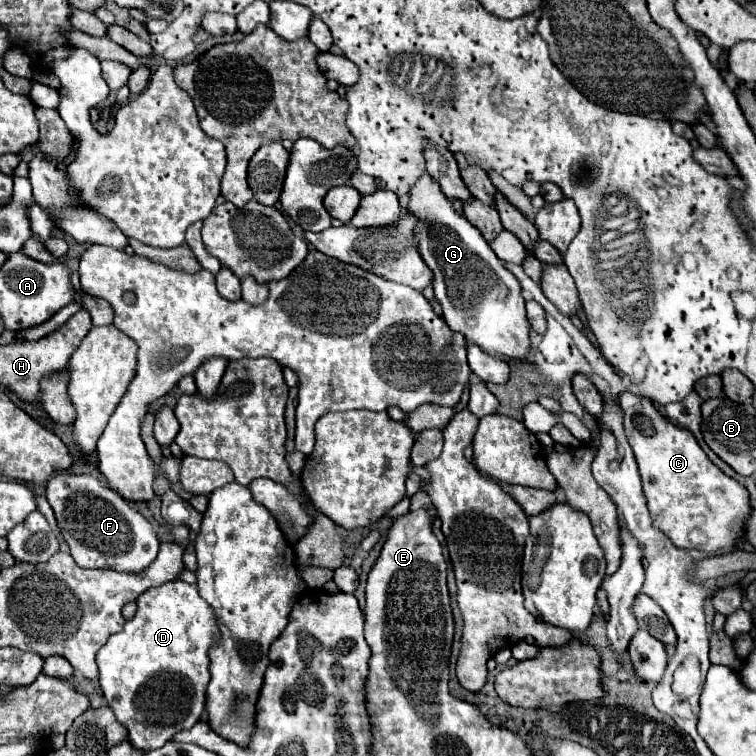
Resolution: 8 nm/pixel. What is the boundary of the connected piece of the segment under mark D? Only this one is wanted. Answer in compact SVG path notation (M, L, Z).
M175 580L175 582L167 582L163 586L157 586L157 588L149 588L145 590L139 598L137 598L137 614L133 620L127 620L123 630L113 634L107 644L97 652L97 666L99 666L99 686L103 690L103 696L109 704L111 710L115 710L115 716L117 720L129 730L129 742L137 748L137 750L153 750L153 748L161 748L165 742L169 742L173 738L173 734L177 734L179 730L185 730L185 728L191 728L193 724L197 724L203 716L203 710L205 710L205 688L209 684L209 650L217 644L219 640L219 630L217 630L217 620L215 620L215 614L211 610L211 606L199 596L197 588L183 582L183 580Z

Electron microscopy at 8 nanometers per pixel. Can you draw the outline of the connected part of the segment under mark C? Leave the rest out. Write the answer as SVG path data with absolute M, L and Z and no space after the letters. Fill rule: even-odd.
M623 392L619 402L625 414L623 426L627 440L637 458L643 492L653 516L653 526L669 536L679 548L701 548L709 554L719 548L733 550L731 524L737 516L749 516L751 512L747 490L707 458L691 432L685 432L663 418L649 398Z

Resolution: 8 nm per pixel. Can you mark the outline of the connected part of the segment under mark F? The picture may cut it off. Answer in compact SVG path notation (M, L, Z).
M55 474L47 482L47 500L71 556L81 568L109 568L115 572L141 574L155 560L159 538L151 522L91 474Z

